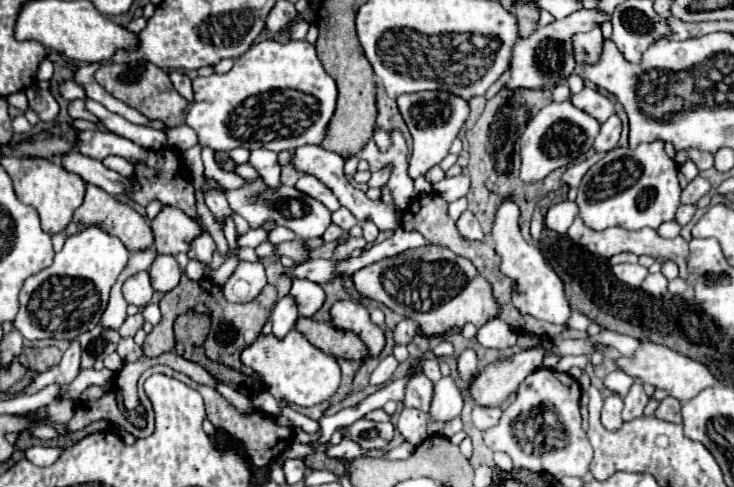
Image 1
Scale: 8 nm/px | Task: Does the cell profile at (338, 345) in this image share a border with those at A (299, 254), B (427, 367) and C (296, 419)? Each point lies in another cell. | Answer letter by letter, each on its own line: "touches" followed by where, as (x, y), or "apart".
A: apart
B: apart
C: apart

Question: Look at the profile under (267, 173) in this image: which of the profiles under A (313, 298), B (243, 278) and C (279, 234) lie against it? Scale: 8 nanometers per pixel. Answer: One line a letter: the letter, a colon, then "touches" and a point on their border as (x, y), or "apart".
A: apart
B: apart
C: apart

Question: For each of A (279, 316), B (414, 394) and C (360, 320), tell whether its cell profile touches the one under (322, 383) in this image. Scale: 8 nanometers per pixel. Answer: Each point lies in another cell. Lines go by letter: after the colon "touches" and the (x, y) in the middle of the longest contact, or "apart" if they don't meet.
A: touches (284, 337)
B: apart
C: apart

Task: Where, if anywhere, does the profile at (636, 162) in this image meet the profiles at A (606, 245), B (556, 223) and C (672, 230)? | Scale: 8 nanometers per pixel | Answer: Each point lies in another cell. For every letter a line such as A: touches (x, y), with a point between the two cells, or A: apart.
A: touches (613, 226)
B: touches (578, 207)
C: touches (664, 222)

